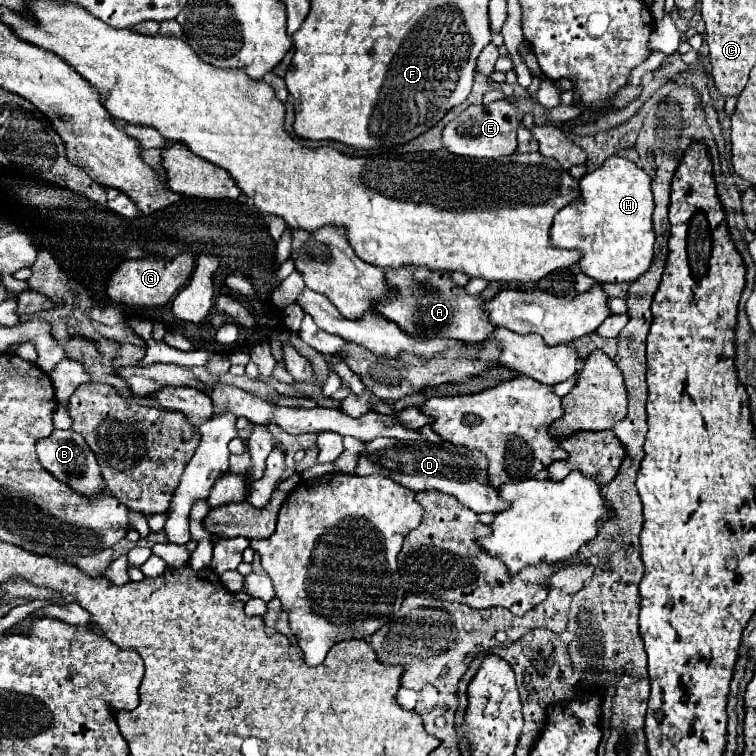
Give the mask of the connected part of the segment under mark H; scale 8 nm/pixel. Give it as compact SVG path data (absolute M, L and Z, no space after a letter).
M612 156L594 172L580 180L582 202L564 206L552 224L552 244L556 248L582 250L580 268L596 282L634 282L652 264L654 256L654 200L650 190L652 178L634 162Z

